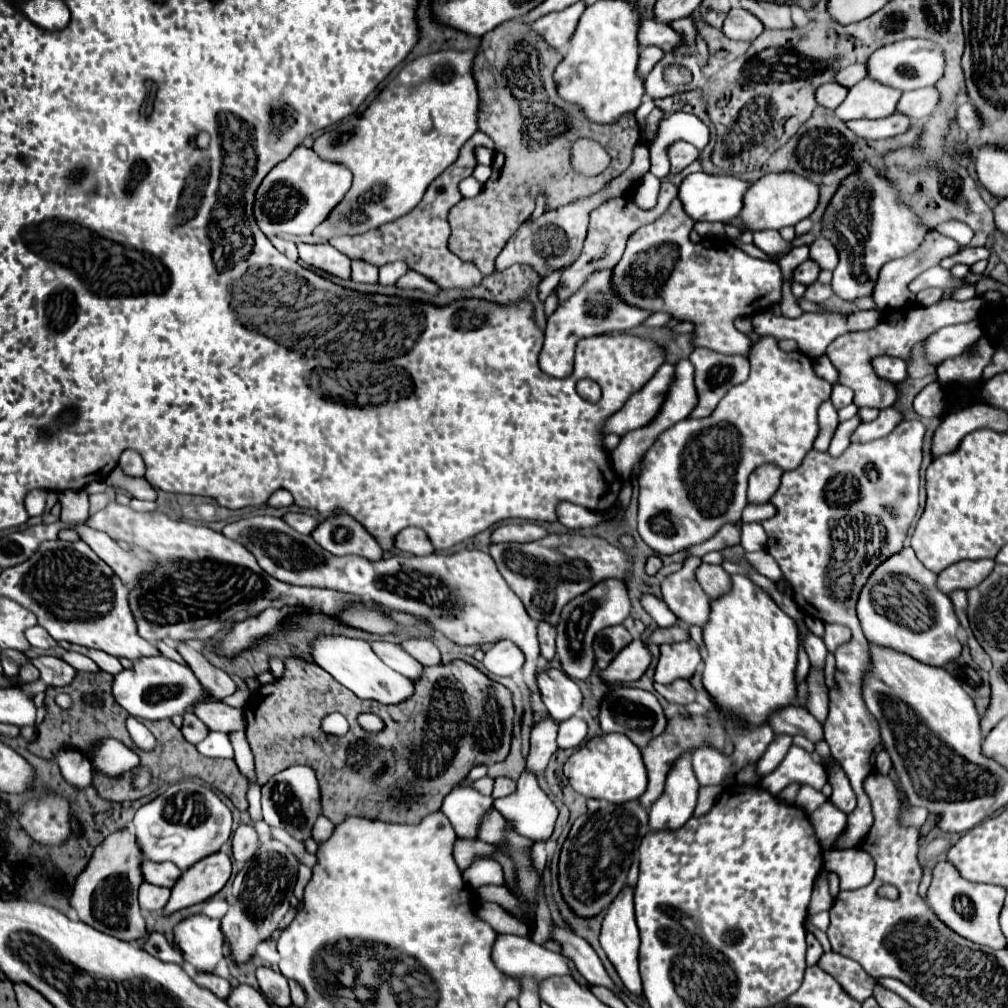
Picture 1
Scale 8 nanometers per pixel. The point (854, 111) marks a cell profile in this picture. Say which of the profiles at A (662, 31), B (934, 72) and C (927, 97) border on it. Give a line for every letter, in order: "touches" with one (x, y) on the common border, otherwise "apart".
A: apart
B: touches (883, 84)
C: touches (897, 102)

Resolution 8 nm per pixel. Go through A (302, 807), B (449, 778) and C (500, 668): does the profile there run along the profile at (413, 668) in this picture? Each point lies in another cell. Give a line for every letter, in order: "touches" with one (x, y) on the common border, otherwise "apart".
A: apart
B: touches (420, 674)
C: apart

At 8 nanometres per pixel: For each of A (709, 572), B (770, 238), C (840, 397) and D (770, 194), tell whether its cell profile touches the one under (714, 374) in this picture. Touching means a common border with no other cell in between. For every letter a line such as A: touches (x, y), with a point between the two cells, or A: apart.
A: apart
B: apart
C: apart
D: apart

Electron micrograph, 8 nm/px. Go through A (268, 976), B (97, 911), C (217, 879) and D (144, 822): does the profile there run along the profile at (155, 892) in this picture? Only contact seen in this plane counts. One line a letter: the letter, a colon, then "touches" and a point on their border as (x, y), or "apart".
A: apart
B: touches (137, 898)
C: touches (168, 900)
D: apart

